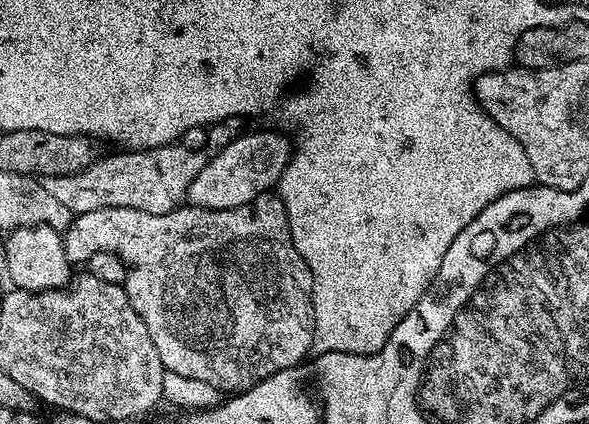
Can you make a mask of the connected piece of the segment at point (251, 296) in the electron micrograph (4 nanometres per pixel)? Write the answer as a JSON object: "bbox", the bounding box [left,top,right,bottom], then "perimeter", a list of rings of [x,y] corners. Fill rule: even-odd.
{"bbox":[63,193,314,392],"perimeter":[[[275,193],[263,194],[250,200],[250,204],[242,204],[238,208],[225,210],[207,210],[187,204],[170,211],[169,214],[138,212],[134,208],[98,208],[94,212],[75,215],[71,226],[63,235],[63,240],[68,261],[73,264],[87,263],[89,255],[96,250],[109,250],[110,253],[121,258],[127,270],[123,288],[128,294],[130,304],[134,304],[134,312],[142,316],[142,324],[146,324],[146,332],[150,332],[150,340],[154,340],[154,348],[158,348],[158,356],[162,360],[165,371],[169,374],[177,374],[190,380],[206,380],[206,384],[214,384],[214,388],[221,392],[239,392],[258,385],[262,380],[286,368],[298,366],[309,357],[314,325],[312,321],[312,273],[298,252],[292,229],[288,226],[286,208]]]}

